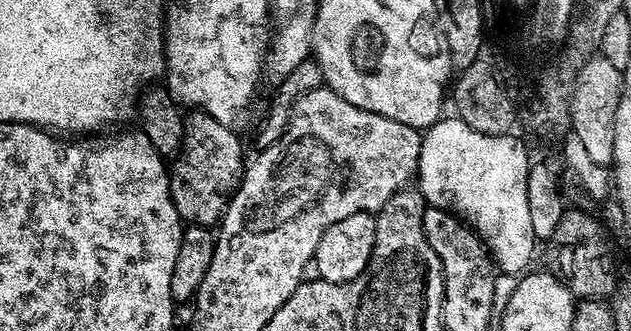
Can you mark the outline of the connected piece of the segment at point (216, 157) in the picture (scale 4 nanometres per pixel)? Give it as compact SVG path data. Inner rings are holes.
M193 112L188 115L185 139L172 159L169 180L169 191L182 223L210 228L220 223L243 173L241 142L235 131L209 114Z

